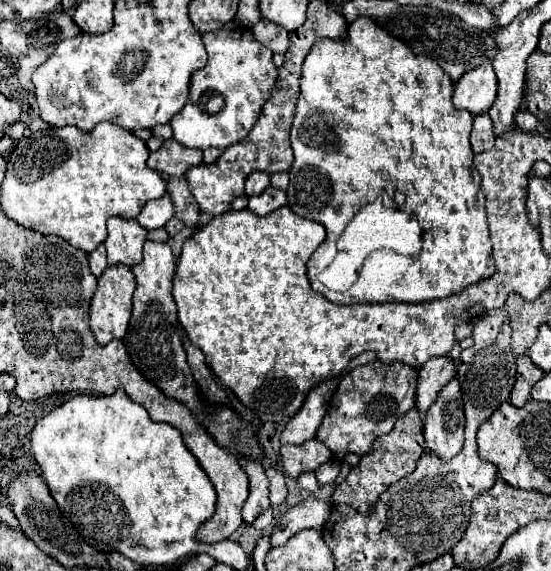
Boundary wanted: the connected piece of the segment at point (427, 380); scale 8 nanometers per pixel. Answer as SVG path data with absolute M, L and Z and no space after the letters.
M445 355L445 357L431 357L419 371L419 379L417 379L417 399L415 405L419 409L421 415L427 413L429 405L435 401L439 389L451 379L455 377L457 369L455 369L455 361Z

